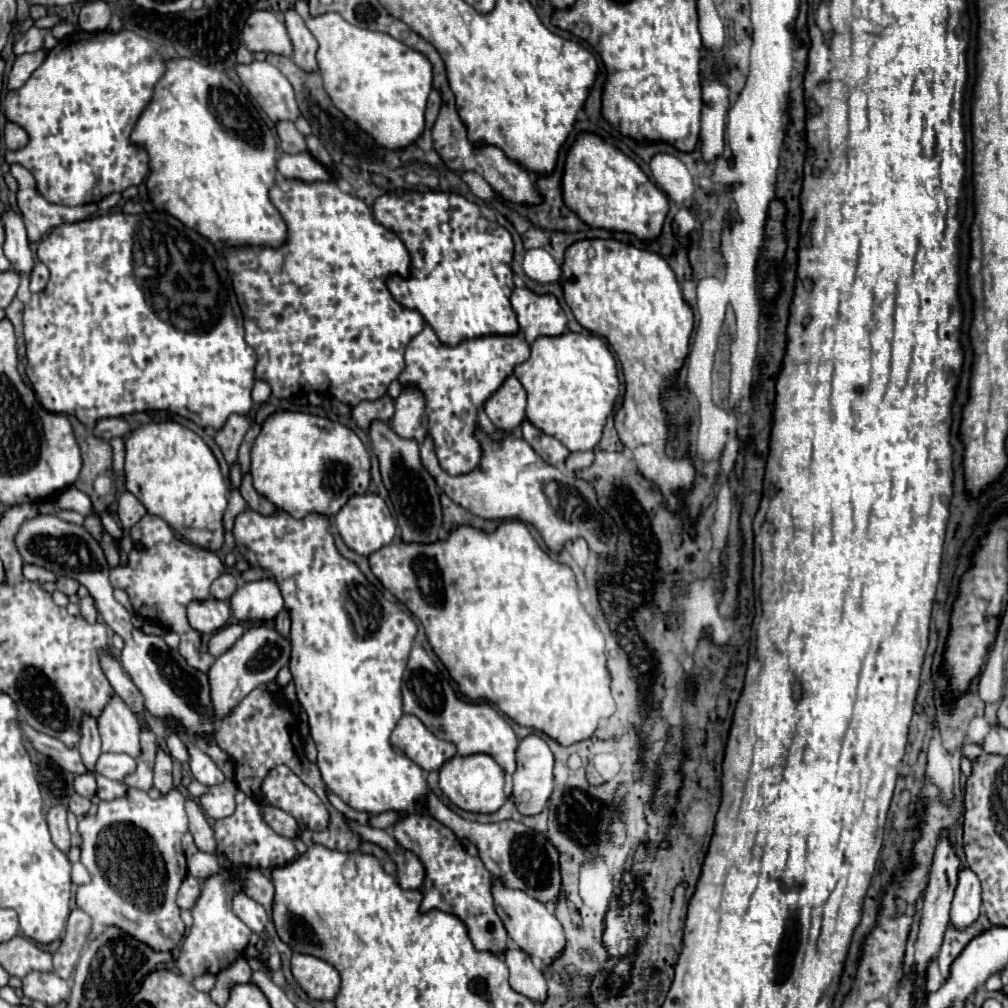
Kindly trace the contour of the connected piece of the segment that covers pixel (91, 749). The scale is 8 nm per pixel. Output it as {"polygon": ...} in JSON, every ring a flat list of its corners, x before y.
{"polygon":[[88,713,82,715,80,721,80,743,78,749,82,753,84,763,88,763,88,767,94,769,96,759,100,757,100,735,98,735,98,727,96,727,96,719]]}

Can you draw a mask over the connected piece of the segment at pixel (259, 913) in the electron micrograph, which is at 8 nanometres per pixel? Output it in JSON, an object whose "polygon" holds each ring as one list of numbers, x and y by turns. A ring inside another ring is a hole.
{"polygon":[[236,895,234,899,234,911,236,915,240,915,240,919,256,933,262,935,268,923,268,913,264,911,264,907,260,907,260,903,252,901,248,895]]}

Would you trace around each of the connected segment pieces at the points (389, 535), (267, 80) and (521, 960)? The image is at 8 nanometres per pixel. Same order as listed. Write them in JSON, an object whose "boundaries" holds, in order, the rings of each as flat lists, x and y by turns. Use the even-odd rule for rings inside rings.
{"boundaries":[[[366,493,366,495,356,495,352,497,346,507,342,507,338,511,338,515,334,517,334,523,338,527,340,537,344,539,346,547,356,551,358,555,370,555,386,545,390,545,396,539,396,523,390,515,388,505,376,495,376,493]],[[252,61,250,65,238,65,236,71,248,93,274,123,296,121,302,115,290,81,274,65]],[[510,949,506,951,506,965,510,969,510,985,514,991,520,995,528,997,530,1001,544,1005,548,999,548,987,544,975,534,967,532,959,520,951,520,949]]]}

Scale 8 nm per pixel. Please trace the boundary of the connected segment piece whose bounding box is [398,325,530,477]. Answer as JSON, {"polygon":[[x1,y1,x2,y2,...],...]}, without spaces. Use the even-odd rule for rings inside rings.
{"polygon":[[428,325,412,339,412,343,408,343,408,347,406,347,406,369,400,373,398,381,404,389,414,387,414,389,420,389,424,393,426,415,428,415,428,435,434,441,434,449,436,449,436,457,440,461,440,467,448,475,454,475,454,477,466,475,480,465,482,443,476,437,478,411,484,409,484,403,502,387,502,383,512,375,514,367,528,359,528,355,530,355,530,345,524,339,520,339,518,335,512,335,512,337,492,335,492,337,480,337,480,339,464,341,458,347,446,347,444,343,438,341,436,333]]}

